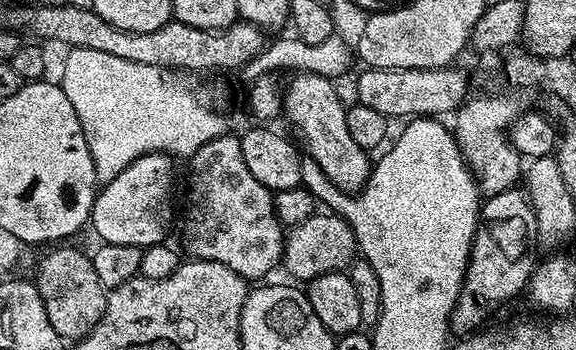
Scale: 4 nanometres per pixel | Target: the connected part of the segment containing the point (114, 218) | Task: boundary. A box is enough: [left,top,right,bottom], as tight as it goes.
[89,154,174,246]

